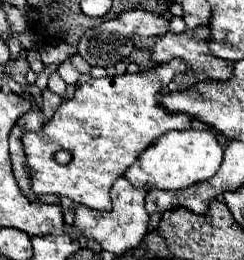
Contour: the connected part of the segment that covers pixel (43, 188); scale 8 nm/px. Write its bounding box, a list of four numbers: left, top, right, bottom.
[21,60,193,212]

